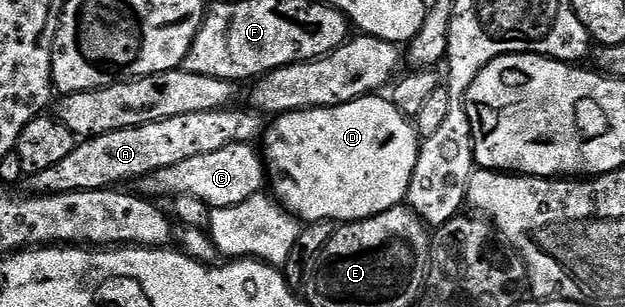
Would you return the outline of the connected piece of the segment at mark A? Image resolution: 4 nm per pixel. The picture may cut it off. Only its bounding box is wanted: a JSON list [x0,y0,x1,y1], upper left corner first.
[29,106,264,196]

